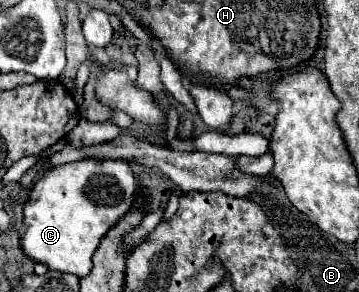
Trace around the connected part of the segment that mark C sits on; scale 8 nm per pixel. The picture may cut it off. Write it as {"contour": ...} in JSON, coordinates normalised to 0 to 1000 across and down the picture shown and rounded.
{"contour":[[[234,541],[217,555],[139,575],[84,651],[84,678],[67,705],[67,767],[56,781],[61,856],[100,897],[128,904],[139,925],[195,932],[212,945],[245,938],[256,918],[256,870],[273,849],[279,815],[362,719],[368,671],[379,651],[379,610],[362,562],[345,548]]]}

